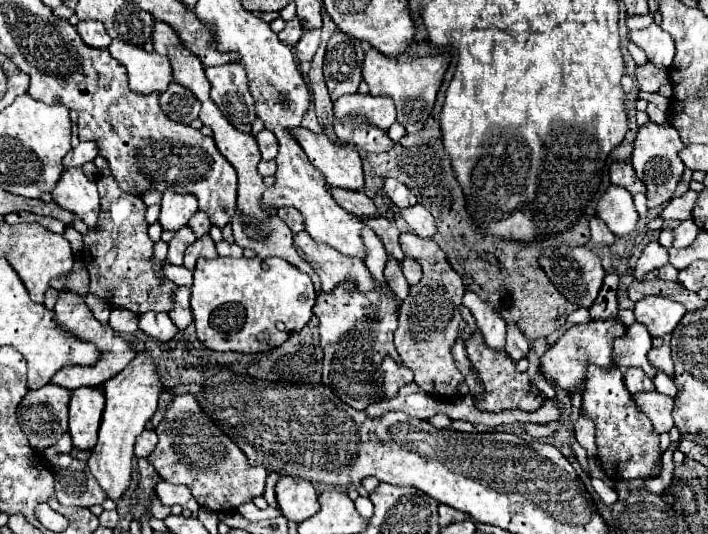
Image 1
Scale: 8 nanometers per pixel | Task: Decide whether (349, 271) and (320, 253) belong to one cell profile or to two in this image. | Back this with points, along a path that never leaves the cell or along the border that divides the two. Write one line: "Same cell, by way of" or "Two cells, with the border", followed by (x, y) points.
Same cell, by way of (338, 266)

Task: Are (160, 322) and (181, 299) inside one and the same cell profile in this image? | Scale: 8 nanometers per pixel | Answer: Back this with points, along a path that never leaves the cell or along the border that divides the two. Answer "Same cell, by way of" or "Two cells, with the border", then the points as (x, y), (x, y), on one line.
Two cells, with the border (169, 313), (169, 316), (171, 317), (173, 324), (177, 326), (178, 331)

